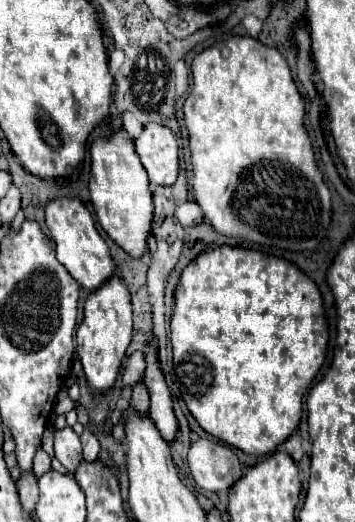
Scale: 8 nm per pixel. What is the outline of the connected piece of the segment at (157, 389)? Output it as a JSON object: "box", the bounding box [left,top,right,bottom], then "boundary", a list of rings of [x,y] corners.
{"box":[144,344,178,442],"boundary":[[[146,344],[144,354],[146,354],[144,384],[146,384],[148,394],[150,394],[148,414],[154,420],[156,428],[160,430],[162,438],[166,442],[170,442],[170,440],[176,438],[176,430],[178,430],[178,422],[176,422],[176,416],[174,416],[174,410],[172,410],[172,396],[170,396],[168,386],[164,382],[164,374],[160,370],[156,348]]]}

